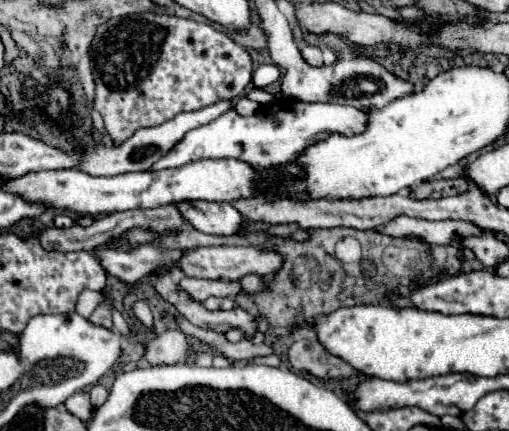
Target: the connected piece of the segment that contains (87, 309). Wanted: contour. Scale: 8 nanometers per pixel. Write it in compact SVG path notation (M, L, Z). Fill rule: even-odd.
M85 288L77 300L77 314L81 314L83 318L89 318L93 314L93 310L97 306L101 306L103 302L105 302L105 296L101 292L93 292L93 290Z

